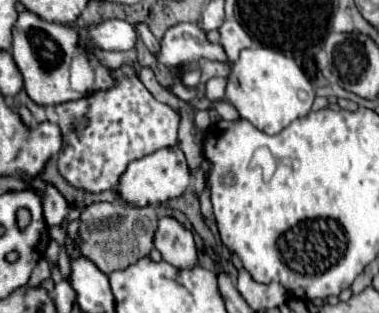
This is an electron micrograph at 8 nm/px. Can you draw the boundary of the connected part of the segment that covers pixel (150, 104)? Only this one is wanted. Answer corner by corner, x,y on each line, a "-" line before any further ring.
130,66
114,70
112,76
116,78
116,86
112,90
56,106
58,126
64,140
58,154
58,170
72,186
88,192
114,188
120,174
132,160
178,144
180,112
168,104
160,104
134,76

